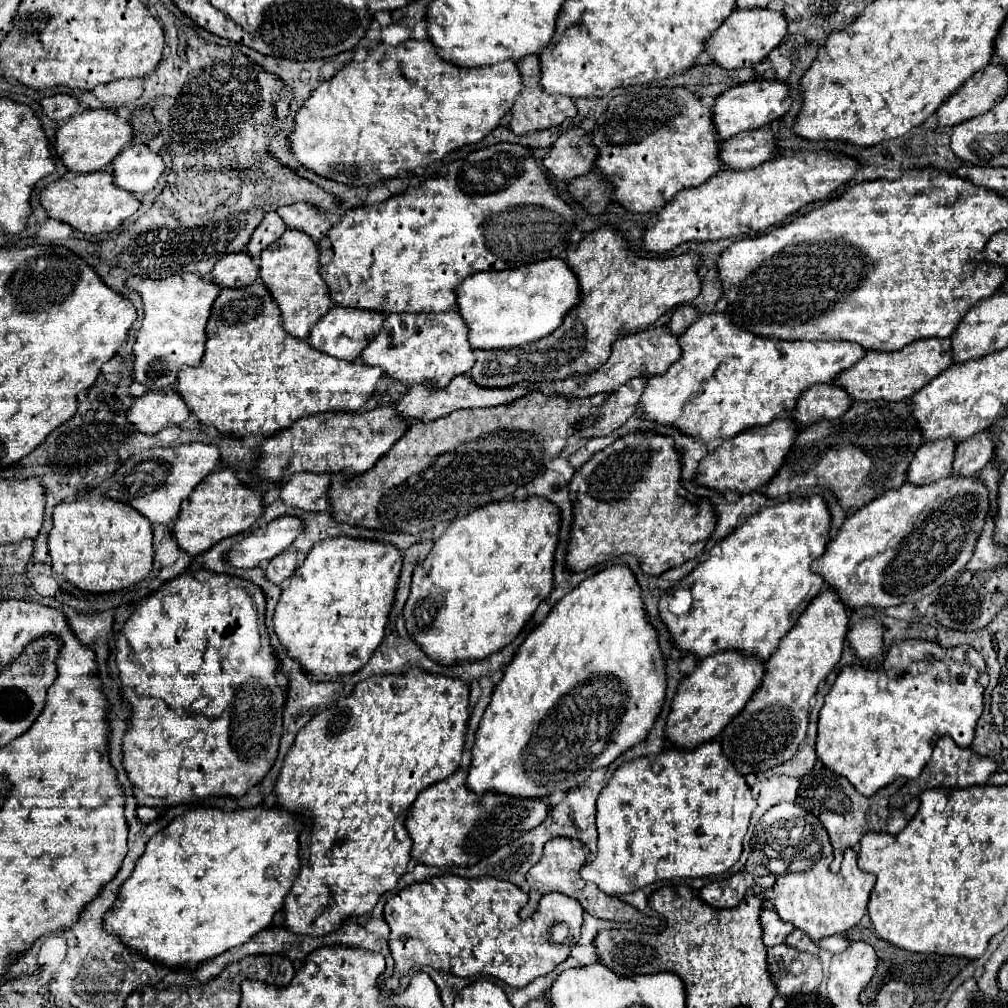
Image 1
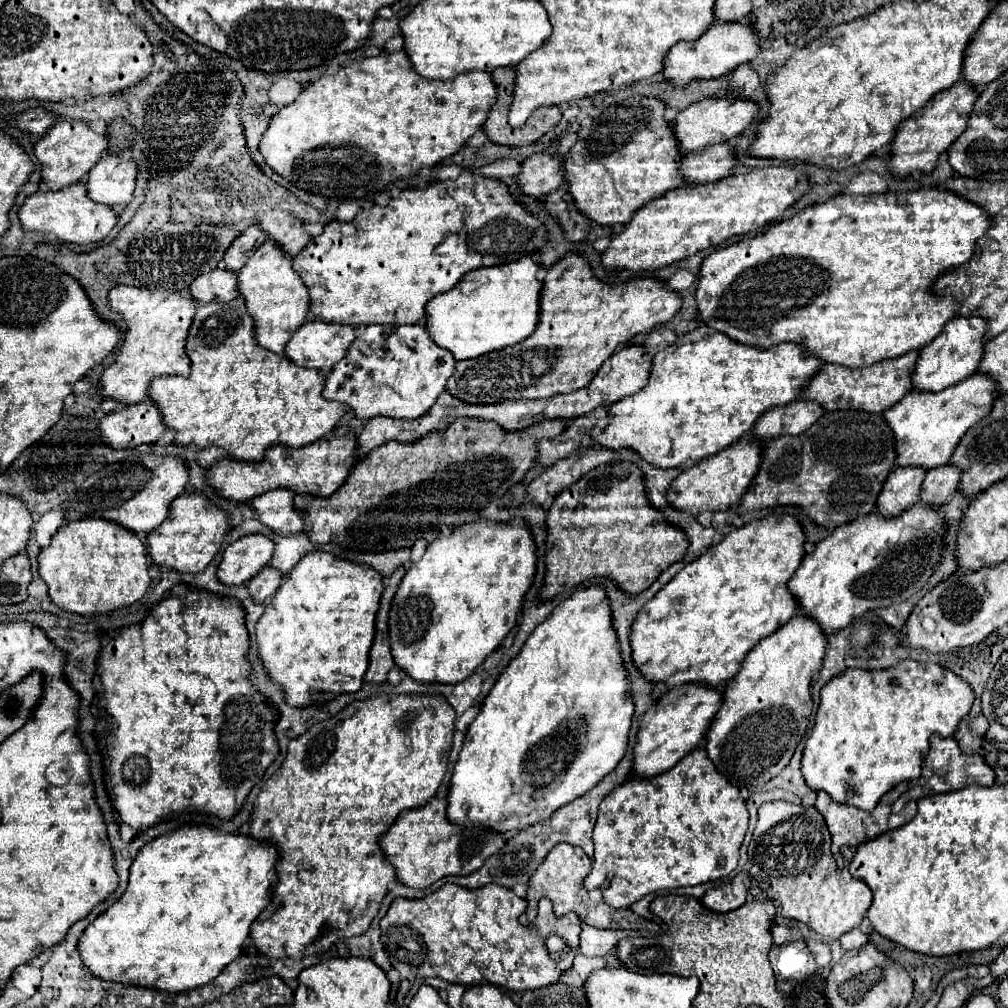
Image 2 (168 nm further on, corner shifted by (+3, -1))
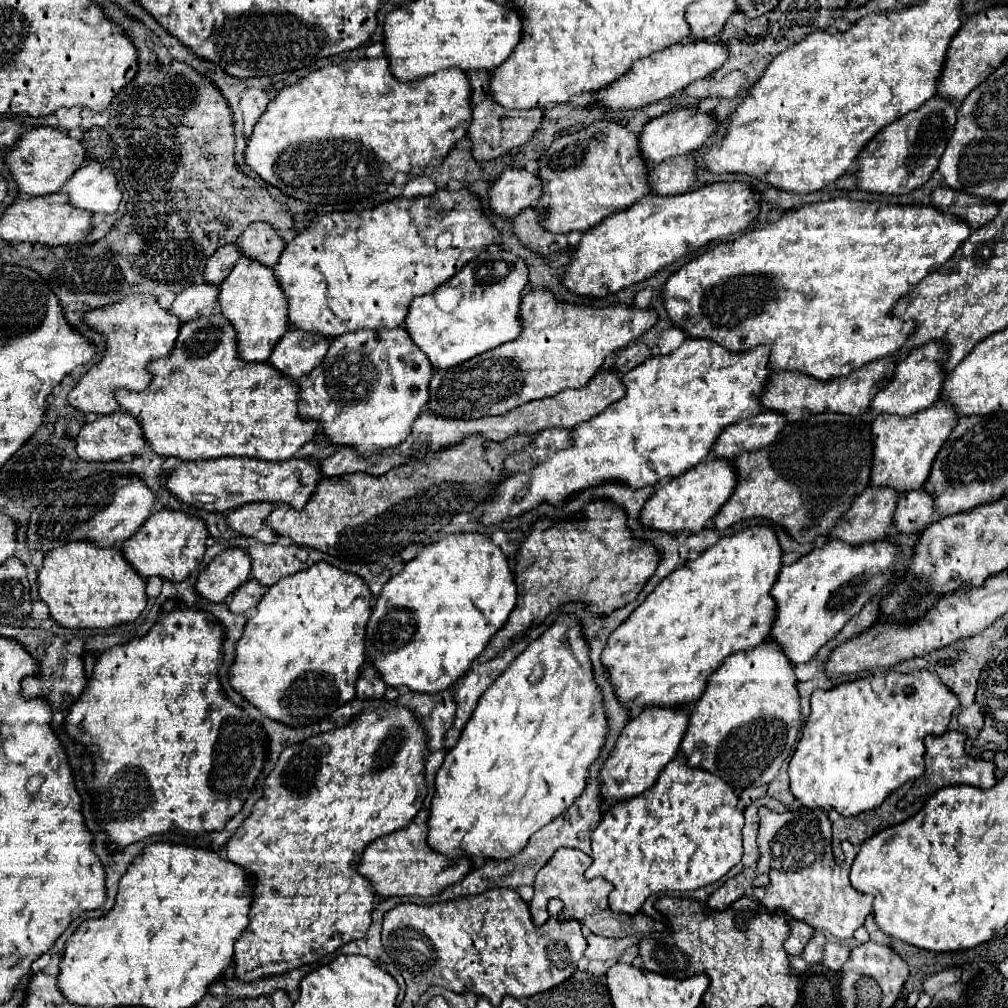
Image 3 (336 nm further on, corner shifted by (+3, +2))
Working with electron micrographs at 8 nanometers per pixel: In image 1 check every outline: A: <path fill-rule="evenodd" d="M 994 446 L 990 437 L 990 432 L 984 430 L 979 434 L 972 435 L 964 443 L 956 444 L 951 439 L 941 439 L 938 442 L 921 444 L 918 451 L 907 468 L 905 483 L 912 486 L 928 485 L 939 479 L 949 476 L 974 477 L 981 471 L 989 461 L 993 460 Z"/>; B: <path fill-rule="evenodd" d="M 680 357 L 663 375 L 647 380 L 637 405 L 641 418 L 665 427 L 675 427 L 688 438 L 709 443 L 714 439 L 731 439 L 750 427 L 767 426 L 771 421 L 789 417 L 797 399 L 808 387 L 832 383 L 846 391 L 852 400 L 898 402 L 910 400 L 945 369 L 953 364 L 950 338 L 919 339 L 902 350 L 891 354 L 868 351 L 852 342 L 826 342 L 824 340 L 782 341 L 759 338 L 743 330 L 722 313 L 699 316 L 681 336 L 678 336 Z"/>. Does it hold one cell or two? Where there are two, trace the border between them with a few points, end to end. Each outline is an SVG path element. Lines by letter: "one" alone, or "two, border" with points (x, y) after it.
A: two, border (957, 444), (951, 463), (951, 475)
B: two, border (866, 352), (852, 365), (841, 370), (834, 377), (834, 381)

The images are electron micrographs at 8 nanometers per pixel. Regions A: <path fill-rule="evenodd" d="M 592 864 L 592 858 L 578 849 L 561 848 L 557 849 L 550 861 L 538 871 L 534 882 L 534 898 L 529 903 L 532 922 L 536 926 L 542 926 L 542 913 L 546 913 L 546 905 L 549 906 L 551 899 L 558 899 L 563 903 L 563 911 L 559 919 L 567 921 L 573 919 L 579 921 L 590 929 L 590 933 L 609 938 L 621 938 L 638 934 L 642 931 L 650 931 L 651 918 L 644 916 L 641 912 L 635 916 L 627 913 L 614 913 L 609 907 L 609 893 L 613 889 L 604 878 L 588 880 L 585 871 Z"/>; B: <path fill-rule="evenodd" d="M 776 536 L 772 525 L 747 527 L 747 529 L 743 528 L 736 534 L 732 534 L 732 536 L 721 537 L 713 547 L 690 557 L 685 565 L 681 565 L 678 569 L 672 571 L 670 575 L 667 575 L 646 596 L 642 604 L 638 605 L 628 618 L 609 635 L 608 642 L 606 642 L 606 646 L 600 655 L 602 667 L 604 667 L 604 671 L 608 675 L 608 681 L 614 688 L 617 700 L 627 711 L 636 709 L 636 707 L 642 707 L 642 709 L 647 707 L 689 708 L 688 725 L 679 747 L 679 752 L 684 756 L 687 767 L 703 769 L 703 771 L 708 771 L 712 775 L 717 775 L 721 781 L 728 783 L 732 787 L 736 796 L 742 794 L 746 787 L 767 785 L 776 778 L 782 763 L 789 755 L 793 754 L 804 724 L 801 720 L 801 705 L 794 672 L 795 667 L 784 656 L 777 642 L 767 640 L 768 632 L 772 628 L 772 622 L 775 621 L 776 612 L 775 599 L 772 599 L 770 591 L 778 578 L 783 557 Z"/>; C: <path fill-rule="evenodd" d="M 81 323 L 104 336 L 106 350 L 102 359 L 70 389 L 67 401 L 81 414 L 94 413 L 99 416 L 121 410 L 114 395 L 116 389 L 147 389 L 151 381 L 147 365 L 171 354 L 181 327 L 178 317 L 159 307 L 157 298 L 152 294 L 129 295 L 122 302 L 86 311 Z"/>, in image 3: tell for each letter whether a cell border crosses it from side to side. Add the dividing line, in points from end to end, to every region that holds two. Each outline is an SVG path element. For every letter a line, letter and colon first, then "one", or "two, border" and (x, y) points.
A: one
B: two, border (767, 640), (747, 650), (739, 650), (730, 654), (706, 679), (703, 692), (688, 707)
C: one

